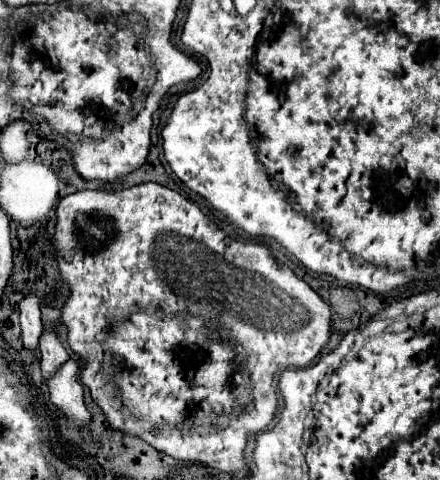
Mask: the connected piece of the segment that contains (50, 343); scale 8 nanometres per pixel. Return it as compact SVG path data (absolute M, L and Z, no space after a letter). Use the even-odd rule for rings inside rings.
M51 326L43 328L41 340L39 340L39 350L41 350L41 372L43 372L43 378L47 380L69 358L69 354L63 348L57 332Z

